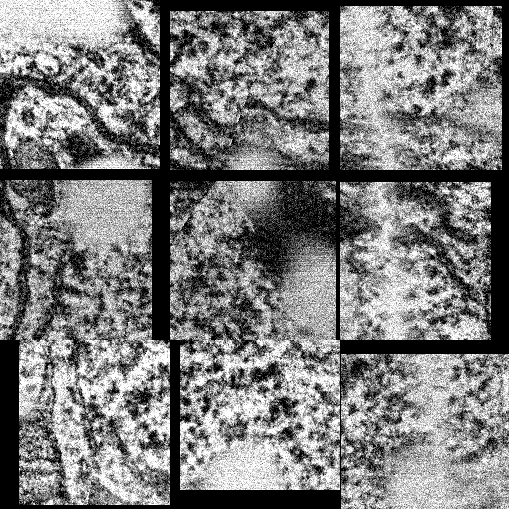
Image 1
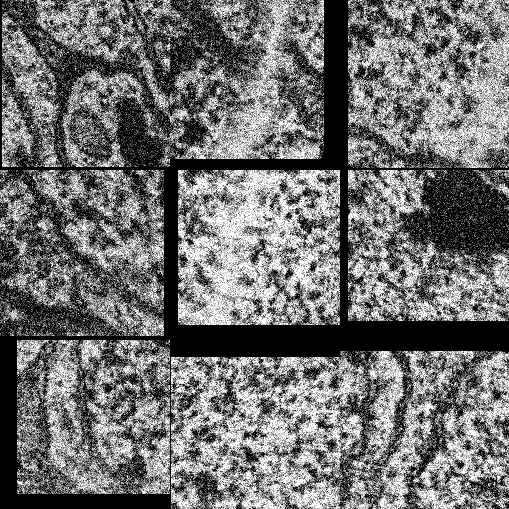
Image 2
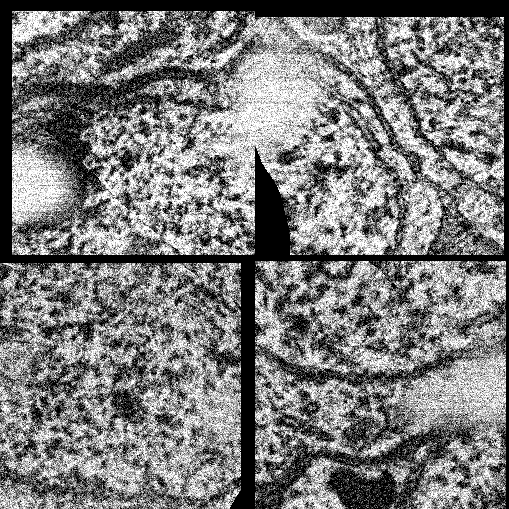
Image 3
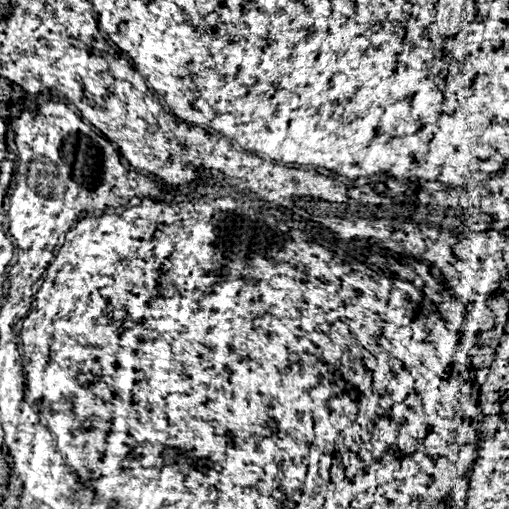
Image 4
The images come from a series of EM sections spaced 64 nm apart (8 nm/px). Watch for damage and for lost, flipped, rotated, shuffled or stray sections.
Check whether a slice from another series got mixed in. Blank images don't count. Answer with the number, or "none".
none

